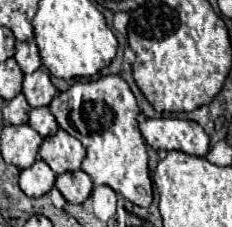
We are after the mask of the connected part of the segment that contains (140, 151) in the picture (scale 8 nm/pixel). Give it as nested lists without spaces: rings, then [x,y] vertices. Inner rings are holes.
[[[107,75],[77,83],[67,91],[73,99],[73,123],[87,125],[89,131],[89,139],[81,141],[87,149],[81,169],[93,179],[95,185],[107,185],[131,203],[149,207],[153,201],[153,187],[147,169],[147,149],[138,127],[140,111],[127,81],[121,75]]]

